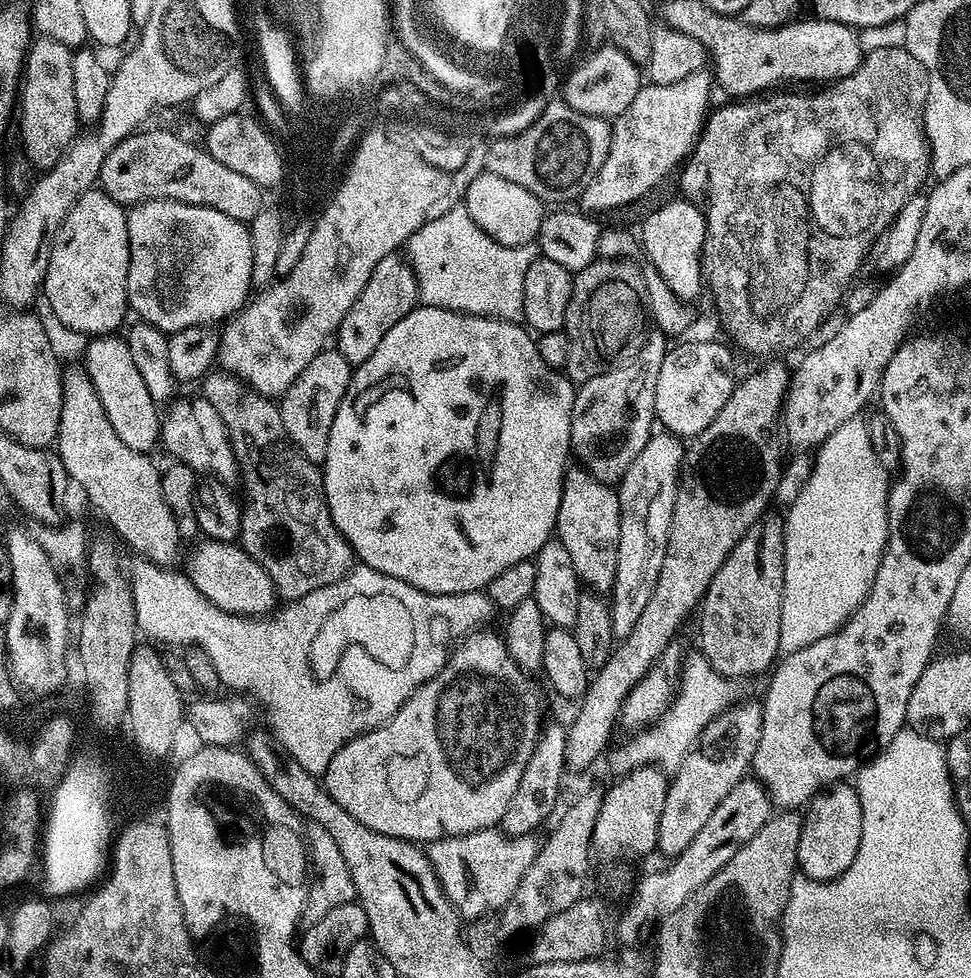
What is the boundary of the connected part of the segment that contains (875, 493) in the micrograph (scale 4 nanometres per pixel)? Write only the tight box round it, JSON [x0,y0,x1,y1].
[780,418,890,654]

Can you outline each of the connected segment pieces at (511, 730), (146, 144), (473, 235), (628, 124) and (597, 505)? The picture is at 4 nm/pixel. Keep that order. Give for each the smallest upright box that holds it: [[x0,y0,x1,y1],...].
[[322,630,542,842],[98,128,265,222],[406,206,540,322],[578,67,714,214],[555,466,620,594]]

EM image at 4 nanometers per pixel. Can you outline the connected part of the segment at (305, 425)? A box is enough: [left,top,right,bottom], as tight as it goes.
[279,350,354,465]

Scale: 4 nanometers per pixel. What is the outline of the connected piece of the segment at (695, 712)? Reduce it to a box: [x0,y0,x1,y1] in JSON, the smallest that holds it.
[611,655,737,774]

